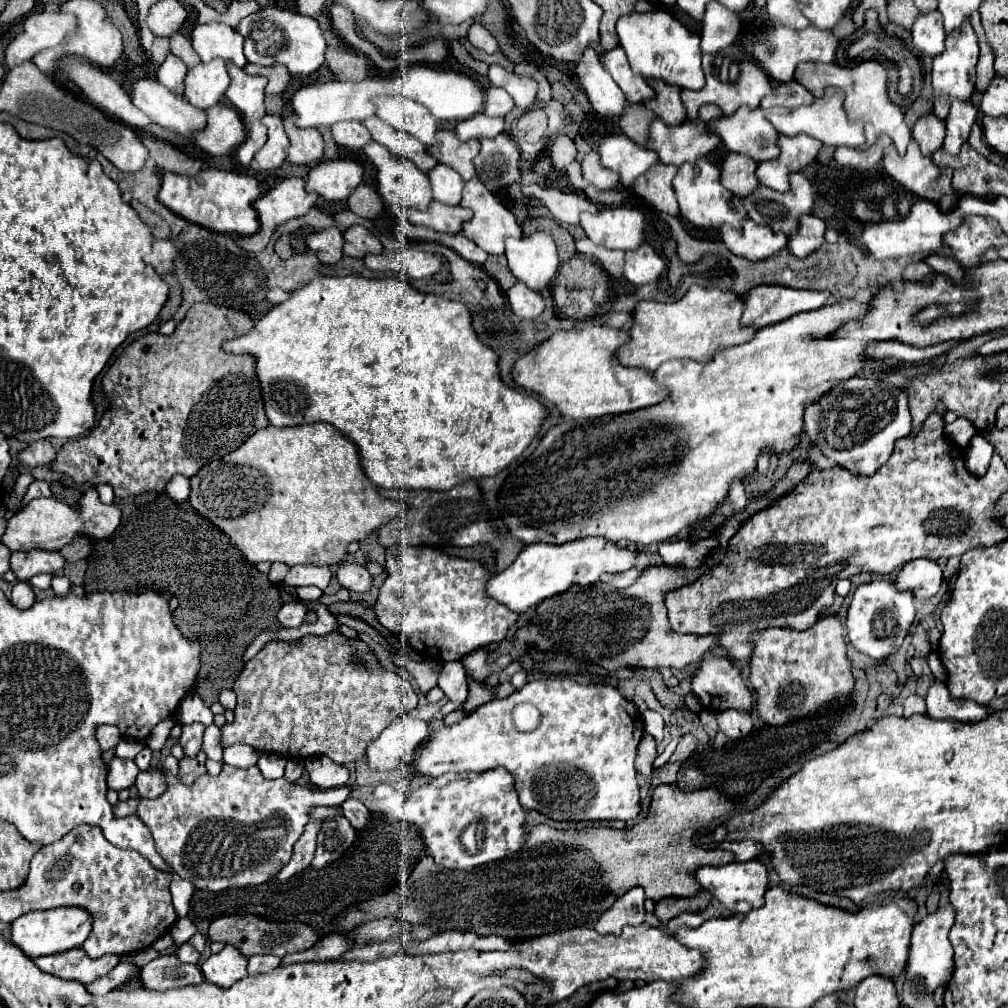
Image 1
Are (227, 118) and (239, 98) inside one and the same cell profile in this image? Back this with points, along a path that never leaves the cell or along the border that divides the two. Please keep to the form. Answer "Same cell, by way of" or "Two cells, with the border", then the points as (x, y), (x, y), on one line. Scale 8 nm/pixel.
Two cells, with the border (230, 105), (240, 114), (245, 126), (245, 139), (235, 147), (232, 155)

